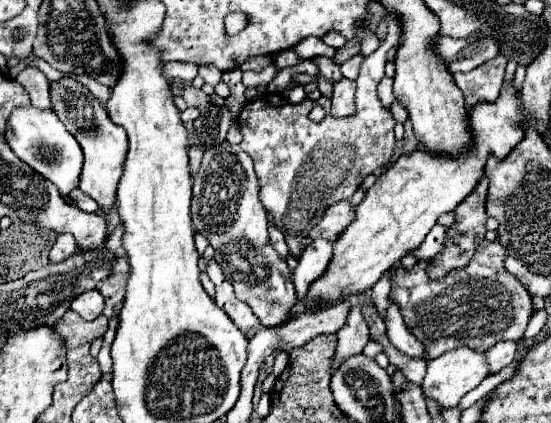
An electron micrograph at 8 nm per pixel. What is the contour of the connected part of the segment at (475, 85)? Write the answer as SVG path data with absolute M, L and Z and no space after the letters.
M497 56L471 72L459 72L453 76L455 84L465 96L465 106L471 108L477 102L495 102L503 84L507 58Z

